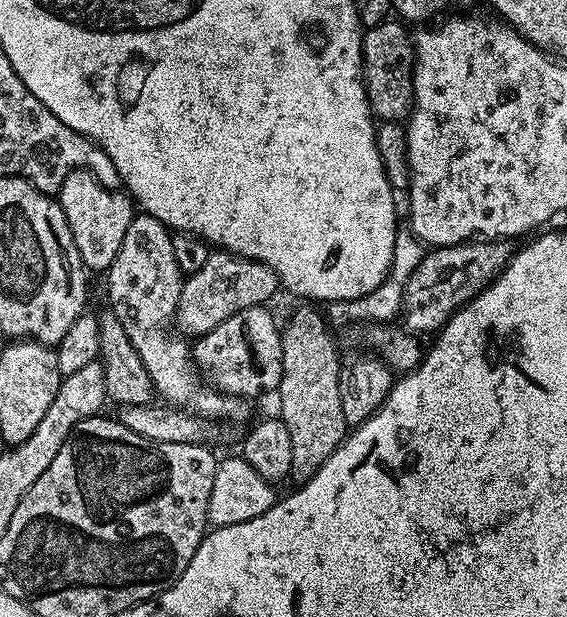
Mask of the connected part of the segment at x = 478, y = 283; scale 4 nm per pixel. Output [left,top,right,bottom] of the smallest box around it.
[400,240,512,338]

